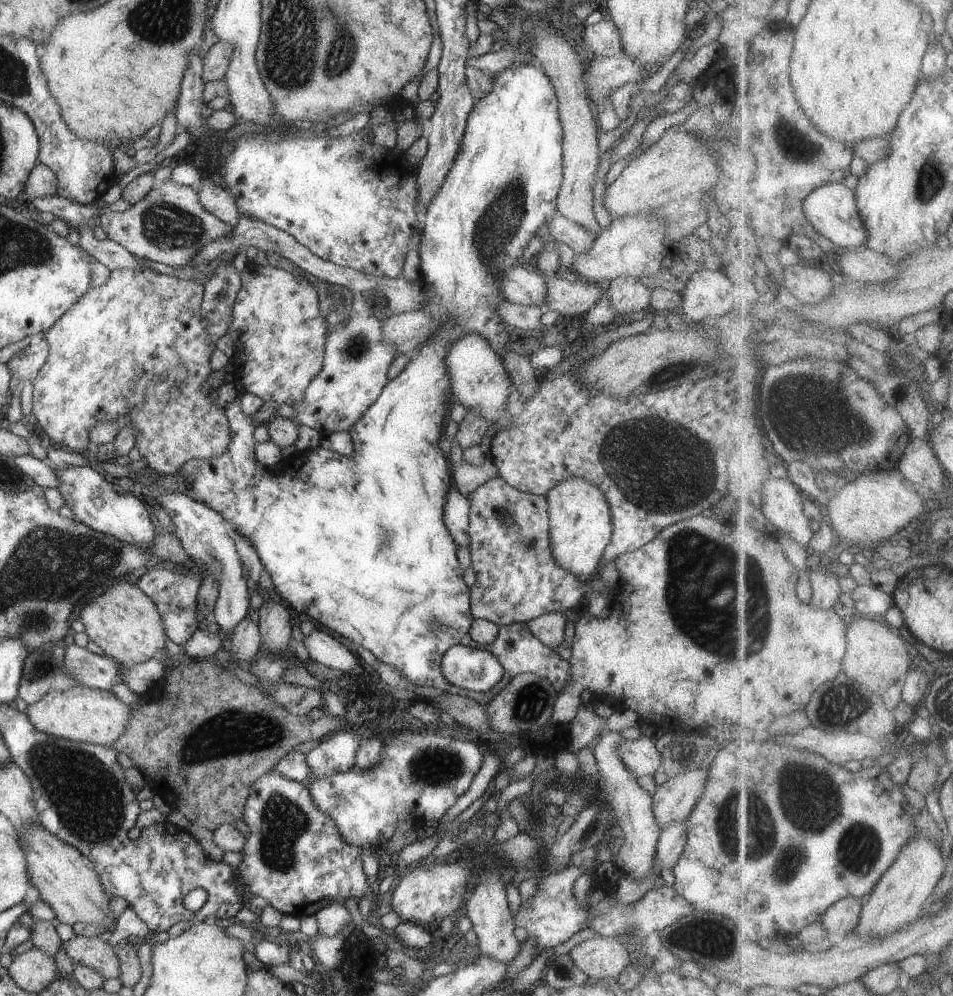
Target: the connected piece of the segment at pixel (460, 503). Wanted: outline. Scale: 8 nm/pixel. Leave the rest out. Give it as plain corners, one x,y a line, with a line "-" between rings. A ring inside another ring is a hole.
450,488
444,498
444,524
448,528
454,543
458,546
470,547
469,502
458,490

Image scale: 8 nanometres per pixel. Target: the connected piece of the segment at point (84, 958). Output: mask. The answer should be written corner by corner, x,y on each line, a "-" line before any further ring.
76,935
68,942
63,942
64,952
70,956
72,963
84,964
98,972
102,979
120,978
120,960
115,948
102,936
84,937

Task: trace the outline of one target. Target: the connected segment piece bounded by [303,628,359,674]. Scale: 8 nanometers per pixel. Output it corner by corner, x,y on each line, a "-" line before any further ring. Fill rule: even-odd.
306,628
303,643
311,660
323,664
326,668
340,670
346,674
352,672
359,664
357,657
342,642
338,642
326,632

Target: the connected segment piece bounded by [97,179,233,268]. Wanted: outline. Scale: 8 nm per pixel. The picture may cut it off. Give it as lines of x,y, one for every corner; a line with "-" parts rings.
171,179
159,183
128,210
112,212
104,208
97,219
110,241
120,244
140,260
151,260
172,268
191,266
202,248
222,236
228,236
233,230
230,224
221,222
202,208
195,187
176,184

